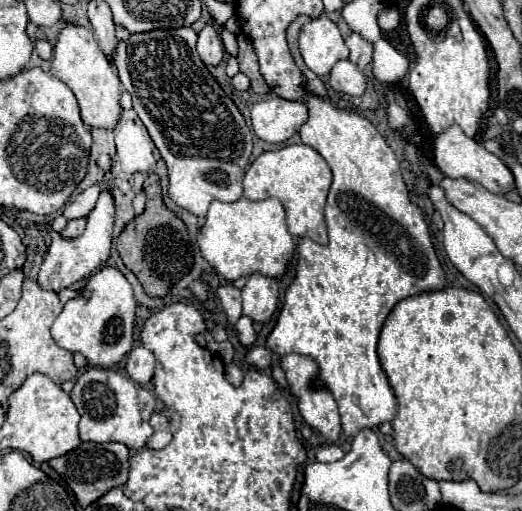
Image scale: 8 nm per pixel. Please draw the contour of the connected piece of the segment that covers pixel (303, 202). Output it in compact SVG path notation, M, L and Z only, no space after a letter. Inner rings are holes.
M286 145L276 151L266 151L254 159L244 175L244 197L250 201L262 201L276 197L288 215L288 231L294 237L308 237L320 245L328 243L324 205L332 183L332 171L322 155L308 145Z

